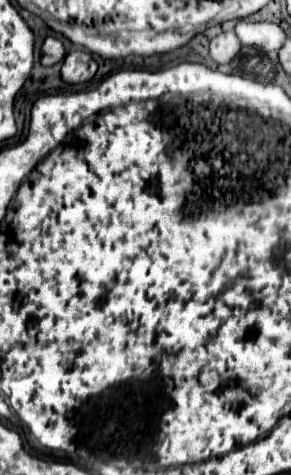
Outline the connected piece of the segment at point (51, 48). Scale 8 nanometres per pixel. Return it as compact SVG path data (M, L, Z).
M47 37L43 47L41 47L41 65L55 65L63 61L65 57L65 47L57 37Z

